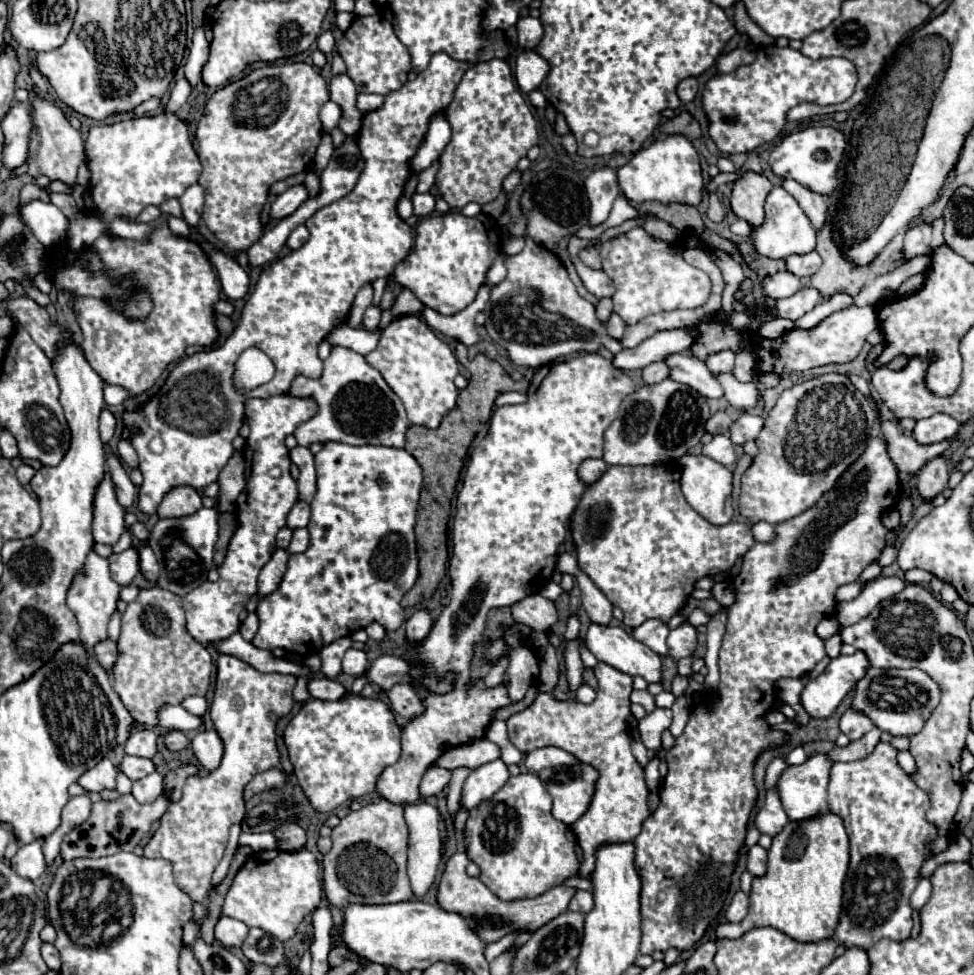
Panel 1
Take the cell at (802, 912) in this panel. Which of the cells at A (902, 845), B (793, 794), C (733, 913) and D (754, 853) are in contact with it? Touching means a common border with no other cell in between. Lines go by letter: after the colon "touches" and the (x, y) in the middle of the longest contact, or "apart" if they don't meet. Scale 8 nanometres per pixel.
A: touches (847, 868)
B: touches (809, 817)
C: touches (745, 914)
D: touches (765, 868)

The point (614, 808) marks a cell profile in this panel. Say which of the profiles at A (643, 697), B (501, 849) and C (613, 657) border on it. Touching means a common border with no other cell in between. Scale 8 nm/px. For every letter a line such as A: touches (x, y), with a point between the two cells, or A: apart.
A: touches (629, 696)
B: touches (574, 834)
C: touches (616, 668)

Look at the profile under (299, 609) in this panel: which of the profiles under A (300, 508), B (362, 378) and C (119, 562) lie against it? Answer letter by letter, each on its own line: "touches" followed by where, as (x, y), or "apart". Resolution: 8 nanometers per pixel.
A: touches (309, 514)
B: touches (363, 444)
C: apart

